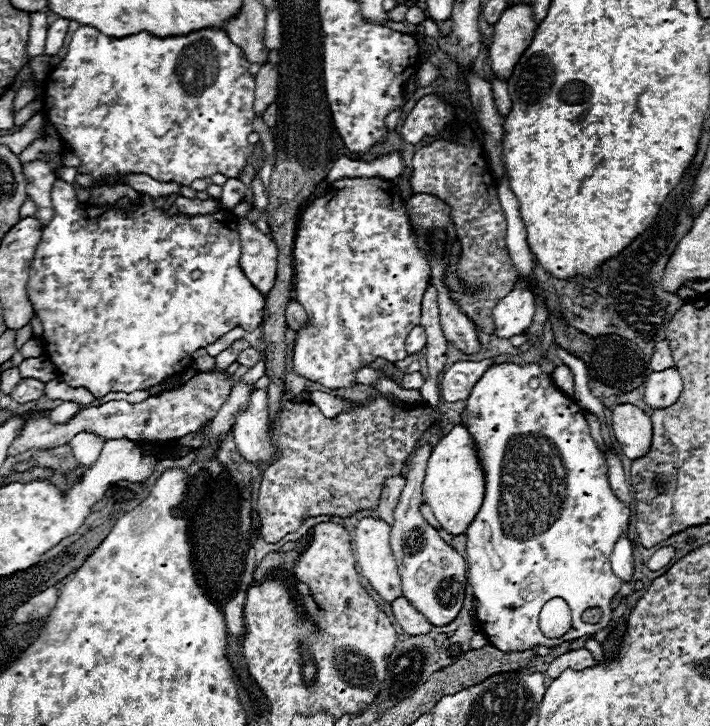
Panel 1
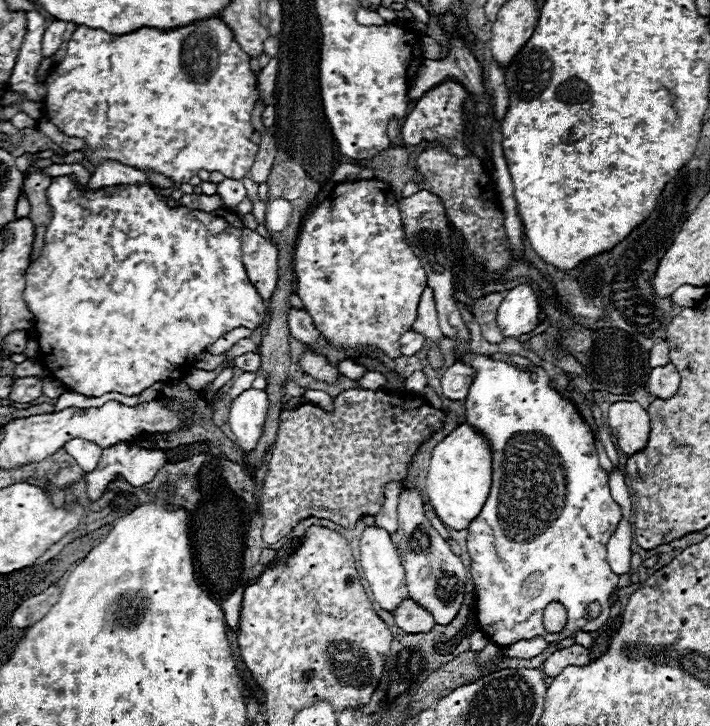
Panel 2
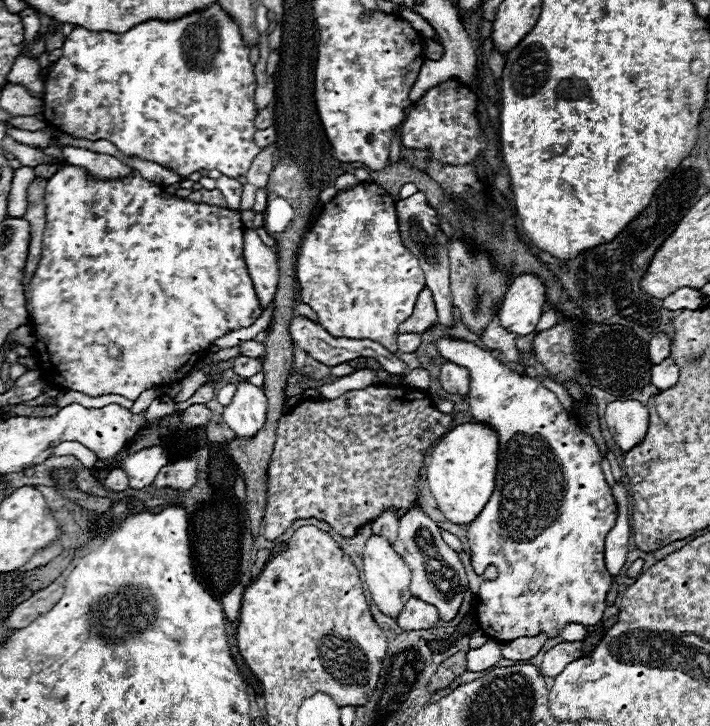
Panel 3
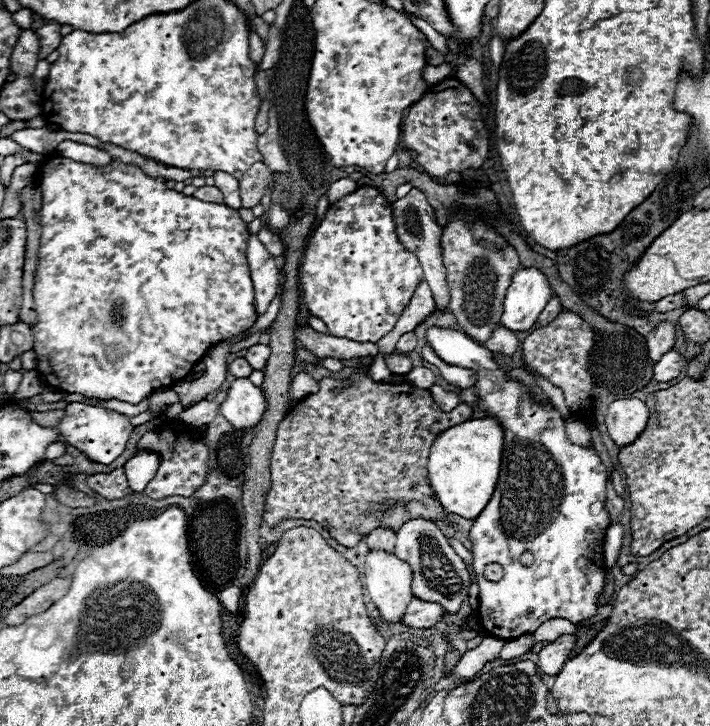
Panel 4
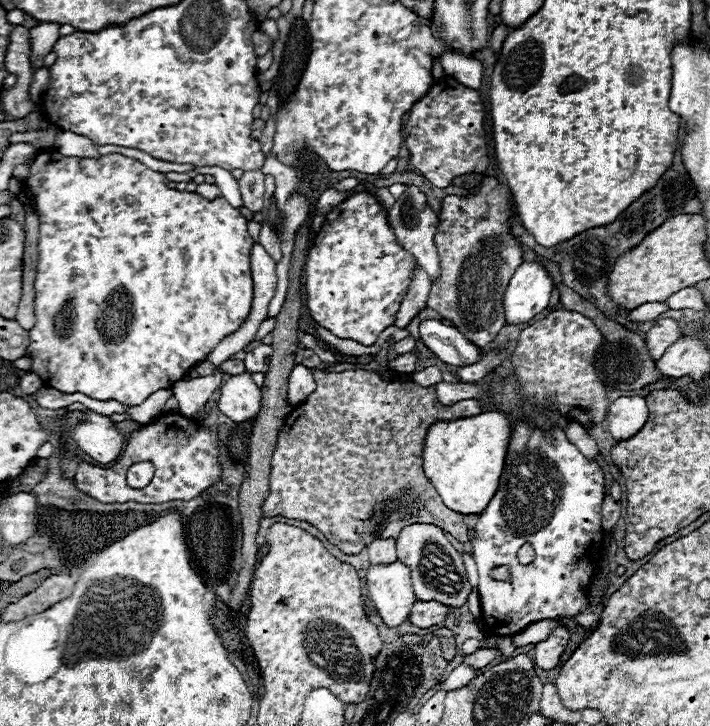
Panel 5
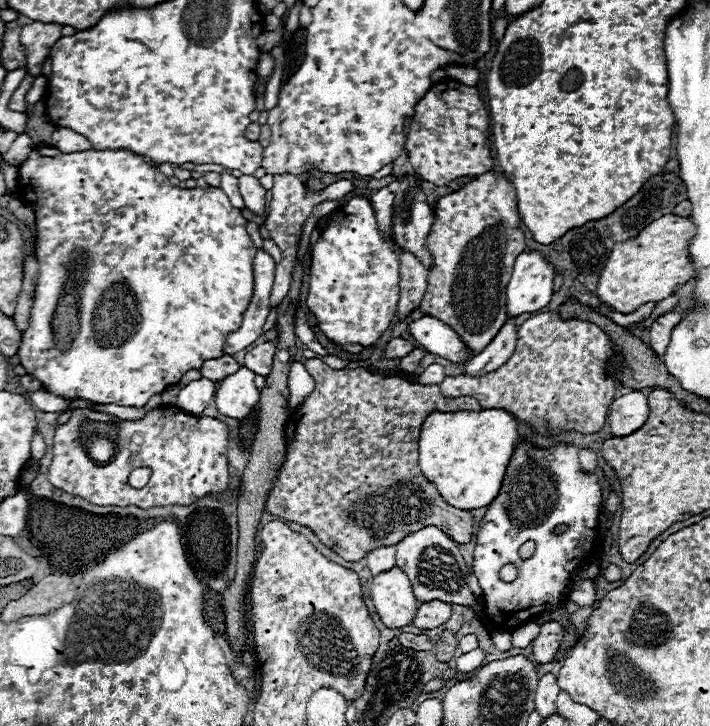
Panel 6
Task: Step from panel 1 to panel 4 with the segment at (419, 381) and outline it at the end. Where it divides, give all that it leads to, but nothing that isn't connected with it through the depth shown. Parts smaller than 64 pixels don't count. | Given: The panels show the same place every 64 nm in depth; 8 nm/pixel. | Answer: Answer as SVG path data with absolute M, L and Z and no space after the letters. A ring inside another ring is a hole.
M418 366L418 368L412 368L408 374L406 374L406 380L418 388L430 388L434 382L436 382L436 376L432 370L424 368L424 366Z

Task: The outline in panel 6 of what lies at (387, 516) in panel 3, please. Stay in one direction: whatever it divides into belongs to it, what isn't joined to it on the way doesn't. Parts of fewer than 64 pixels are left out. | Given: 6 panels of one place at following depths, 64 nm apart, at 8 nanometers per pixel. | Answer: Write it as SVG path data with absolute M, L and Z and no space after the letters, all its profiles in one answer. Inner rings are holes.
M380 546L376 550L372 550L368 556L368 568L370 572L376 576L378 572L390 570L396 564L396 548L394 546Z

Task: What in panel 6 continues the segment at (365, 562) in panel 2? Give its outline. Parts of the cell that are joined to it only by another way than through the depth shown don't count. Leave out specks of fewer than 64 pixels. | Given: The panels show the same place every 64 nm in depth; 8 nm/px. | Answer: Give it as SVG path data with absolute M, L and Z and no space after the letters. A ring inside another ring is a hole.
M394 566L392 570L380 572L372 578L370 594L374 608L386 628L408 626L416 614L416 600L408 574Z

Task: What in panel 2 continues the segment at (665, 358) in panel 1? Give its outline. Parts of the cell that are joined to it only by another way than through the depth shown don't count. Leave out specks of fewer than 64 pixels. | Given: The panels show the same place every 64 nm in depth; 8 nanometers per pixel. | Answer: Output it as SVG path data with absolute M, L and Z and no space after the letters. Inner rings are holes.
M658 340L652 350L650 350L650 366L658 368L658 366L666 366L670 362L670 348L666 340Z

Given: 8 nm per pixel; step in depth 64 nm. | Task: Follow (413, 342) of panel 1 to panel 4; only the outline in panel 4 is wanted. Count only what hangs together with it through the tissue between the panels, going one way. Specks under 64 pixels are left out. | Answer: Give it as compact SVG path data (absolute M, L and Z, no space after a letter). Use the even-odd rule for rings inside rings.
M408 332L408 334L400 336L400 340L398 340L398 344L396 344L396 350L402 352L402 354L408 354L408 352L412 352L412 350L416 348L416 344L418 344L416 334L414 334L414 332Z

